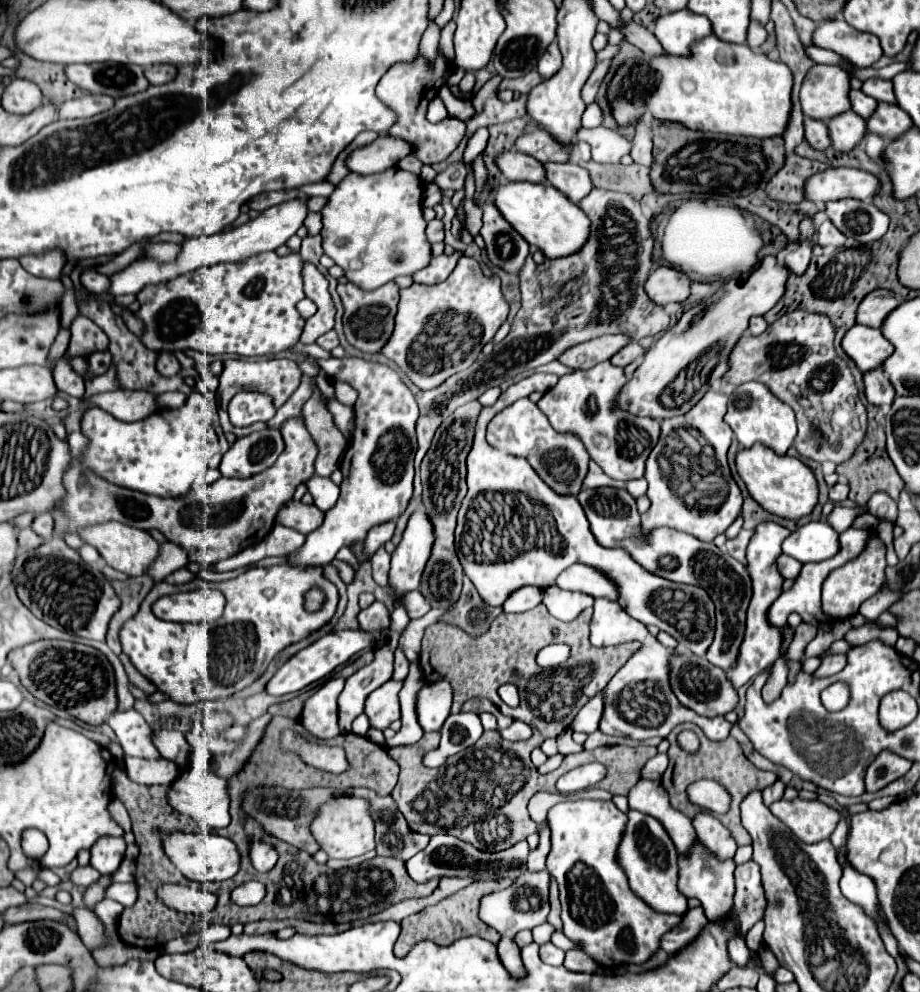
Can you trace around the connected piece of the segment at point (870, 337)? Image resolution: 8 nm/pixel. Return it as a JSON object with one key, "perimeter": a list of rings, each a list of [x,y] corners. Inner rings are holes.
{"perimeter":[[[854,324],[842,338],[842,350],[856,362],[860,372],[874,370],[894,352],[892,344],[882,336],[878,328]]]}

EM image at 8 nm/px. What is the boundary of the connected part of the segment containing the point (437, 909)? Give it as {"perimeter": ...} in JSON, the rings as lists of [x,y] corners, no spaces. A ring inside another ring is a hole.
{"perimeter":[[[478,880],[462,890],[458,890],[458,894],[454,896],[448,896],[446,900],[438,902],[436,906],[428,906],[424,908],[422,912],[418,914],[412,914],[408,918],[402,920],[402,932],[400,932],[400,938],[396,940],[396,948],[394,948],[394,954],[396,956],[406,956],[410,952],[410,948],[420,942],[420,940],[432,940],[440,946],[448,946],[452,944],[454,940],[458,938],[464,938],[464,936],[480,936],[488,942],[494,942],[498,944],[498,932],[490,926],[486,926],[480,918],[478,918],[478,902],[482,896],[486,894],[492,894],[496,890],[502,890],[506,884],[506,880]]]}

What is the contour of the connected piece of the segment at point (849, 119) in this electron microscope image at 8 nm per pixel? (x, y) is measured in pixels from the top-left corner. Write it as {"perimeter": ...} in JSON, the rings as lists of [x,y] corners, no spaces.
{"perimeter":[[[852,110],[842,112],[838,116],[832,116],[826,122],[826,126],[830,132],[832,148],[836,148],[840,152],[852,150],[866,134],[866,122],[858,114],[854,114]]]}

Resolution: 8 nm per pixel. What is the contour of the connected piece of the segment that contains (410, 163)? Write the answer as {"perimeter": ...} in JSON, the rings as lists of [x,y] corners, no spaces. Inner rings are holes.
{"perimeter":[[[410,154],[410,156],[402,158],[402,160],[398,162],[398,166],[400,166],[402,170],[408,170],[408,172],[414,172],[414,174],[420,174],[422,162],[420,162],[420,160],[418,160],[414,154]]]}

